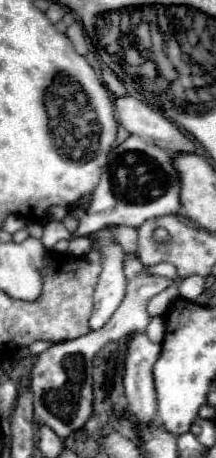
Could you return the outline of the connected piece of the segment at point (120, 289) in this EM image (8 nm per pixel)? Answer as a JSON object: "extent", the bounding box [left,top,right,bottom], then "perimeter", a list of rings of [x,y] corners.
{"extent":[90,226,126,330],"perimeter":[[[104,226],[102,230],[94,232],[90,240],[92,248],[100,252],[100,262],[102,262],[102,272],[94,292],[94,312],[90,318],[90,328],[98,330],[110,320],[114,310],[124,300],[126,292],[126,280],[122,270],[124,250],[110,232],[110,226]]]}

